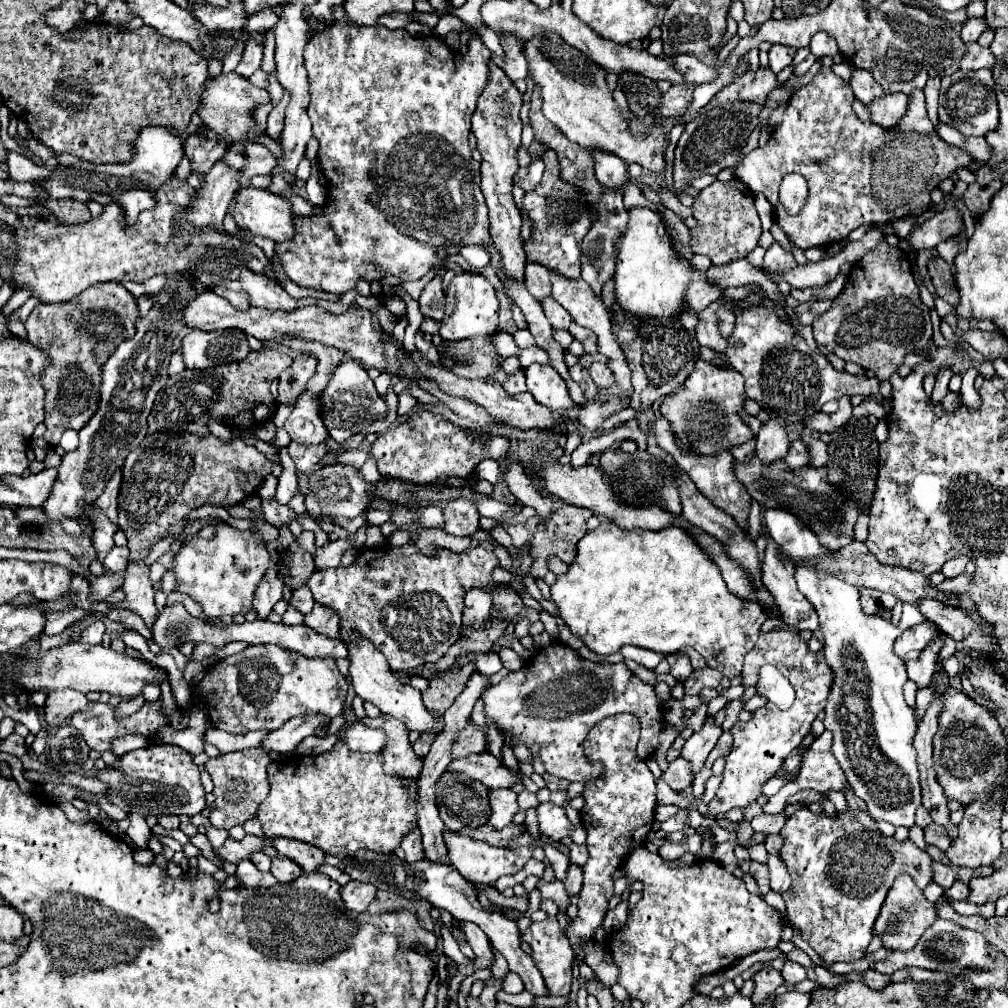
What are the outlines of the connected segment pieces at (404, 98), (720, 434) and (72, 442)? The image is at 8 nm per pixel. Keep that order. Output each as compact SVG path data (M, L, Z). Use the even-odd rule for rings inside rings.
M340 20L332 26L332 30L324 32L324 36L312 36L312 40L306 44L304 50L304 66L308 70L308 82L310 82L310 90L312 90L312 100L310 100L310 120L312 120L312 130L314 130L314 138L320 140L320 150L318 150L318 162L320 168L328 180L328 200L324 206L324 212L312 218L294 218L294 226L296 226L296 234L292 240L276 244L276 254L280 256L282 264L284 264L284 272L286 276L306 288L316 288L316 290L324 290L324 292L332 292L332 294L342 294L348 292L356 286L356 282L360 278L372 282L372 280L380 280L384 276L396 276L402 280L418 280L424 274L428 274L432 270L432 266L436 266L438 262L442 262L442 258L450 256L450 254L458 254L462 246L468 244L478 244L484 246L490 254L490 264L496 270L498 280L504 286L504 294L524 312L526 322L528 322L528 330L530 334L536 338L536 344L540 348L544 348L552 360L552 366L558 368L560 374L566 376L566 384L570 390L572 400L576 400L576 404L586 402L582 390L578 388L576 382L570 380L568 376L568 366L564 364L562 356L562 346L552 338L552 326L546 322L546 316L540 308L540 302L530 296L524 288L524 282L518 280L510 280L502 266L500 266L500 256L496 254L496 248L492 246L490 240L490 232L488 232L488 206L484 202L484 196L480 192L480 176L478 170L474 168L474 160L470 154L470 146L468 146L468 134L470 134L470 116L476 108L476 100L484 88L484 80L488 80L488 62L490 58L490 50L484 46L482 40L474 38L468 40L468 52L462 56L458 52L452 52L450 48L446 48L446 44L440 38L434 36L410 36L406 30L388 30L384 26L372 26L372 28L344 28L344 24L340 24Z
M696 360L680 392L666 398L660 404L660 412L670 422L682 450L712 456L754 438L750 426L740 418L744 400L744 378L736 370L720 370L704 360Z
M66 430L64 434L62 434L62 440L60 440L60 446L62 446L62 450L72 450L72 448L76 448L76 444L78 444L78 432L76 430Z

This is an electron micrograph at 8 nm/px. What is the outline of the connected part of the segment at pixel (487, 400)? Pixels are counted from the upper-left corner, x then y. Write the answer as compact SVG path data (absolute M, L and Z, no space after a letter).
M424 358L416 360L414 366L416 366L424 376L436 380L438 386L440 386L440 390L446 392L448 396L460 396L460 398L466 398L466 400L478 404L478 406L484 406L486 412L488 412L494 420L498 420L498 422L502 422L502 424L508 424L508 426L518 428L518 430L532 430L532 428L534 428L534 430L552 430L552 428L558 428L558 422L556 422L554 414L552 414L548 408L544 408L542 404L536 404L536 400L532 400L532 394L530 394L530 392L522 392L520 396L510 396L498 382L482 384L482 382L476 382L476 380L462 380L462 378L454 376L452 372L448 372L446 368L440 368L440 364L438 364L438 366L428 364Z

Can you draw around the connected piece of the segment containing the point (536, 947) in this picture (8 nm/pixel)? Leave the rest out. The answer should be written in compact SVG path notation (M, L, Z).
M546 918L544 922L532 922L520 938L532 946L532 958L542 972L548 994L568 996L574 953L558 920Z

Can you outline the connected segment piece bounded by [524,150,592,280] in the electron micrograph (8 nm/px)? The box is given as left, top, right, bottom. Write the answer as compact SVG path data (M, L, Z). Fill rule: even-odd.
M548 150L542 156L546 170L542 182L536 190L524 196L524 208L528 210L530 220L534 222L532 240L524 244L524 252L528 262L542 264L550 272L556 272L568 280L580 278L580 240L592 226L588 204L584 204L584 192L572 188L564 180L560 180L560 164L556 160L556 152Z

